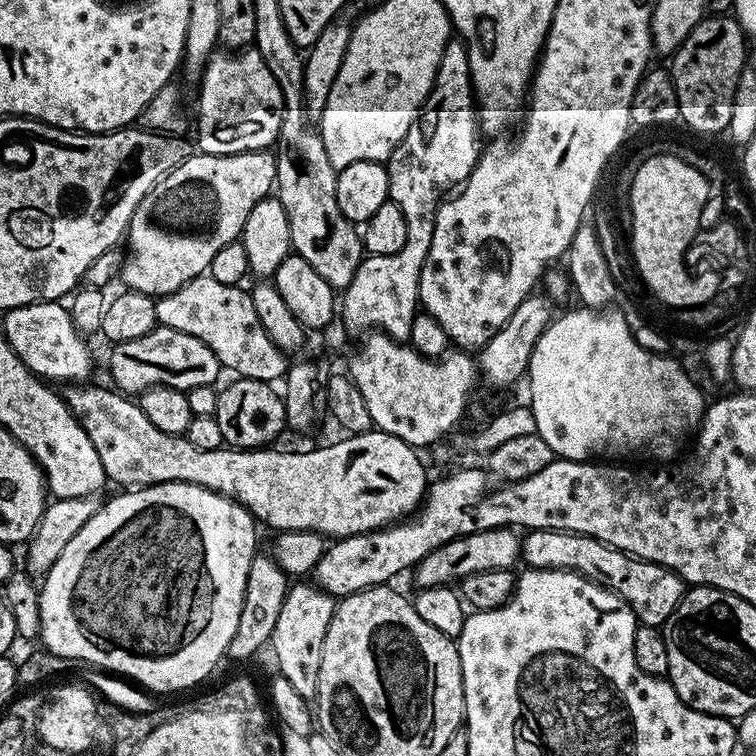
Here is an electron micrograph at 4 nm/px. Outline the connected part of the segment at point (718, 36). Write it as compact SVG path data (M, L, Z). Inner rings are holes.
M731 15L712 16L700 21L671 57L670 71L678 94L680 120L696 132L723 133L730 122L734 94L740 75L746 71L744 44L746 37Z

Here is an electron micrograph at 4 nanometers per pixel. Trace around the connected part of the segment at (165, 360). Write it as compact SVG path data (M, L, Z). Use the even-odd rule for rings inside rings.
M157 326L150 334L134 338L134 342L112 344L110 350L108 372L112 375L111 383L124 394L139 394L150 388L173 388L188 393L198 386L215 385L222 375L214 350L210 350L206 342L194 338L194 334L182 334L182 330Z

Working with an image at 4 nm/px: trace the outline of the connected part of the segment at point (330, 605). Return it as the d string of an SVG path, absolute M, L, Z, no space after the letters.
M296 582L288 589L288 597L278 614L278 626L270 641L270 649L280 663L279 675L286 678L294 690L309 702L316 700L318 670L322 662L322 646L326 630L336 612L337 601L321 588L308 582Z

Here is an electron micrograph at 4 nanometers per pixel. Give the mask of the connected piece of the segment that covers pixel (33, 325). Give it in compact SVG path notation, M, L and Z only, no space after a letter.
M41 302L7 309L3 313L2 335L8 339L8 345L18 354L21 362L35 375L41 378L57 376L60 380L68 380L64 382L84 382L91 377L88 375L92 372L92 352L80 341L83 339L74 326L71 311L65 305L63 308L62 305L63 303L60 302Z

